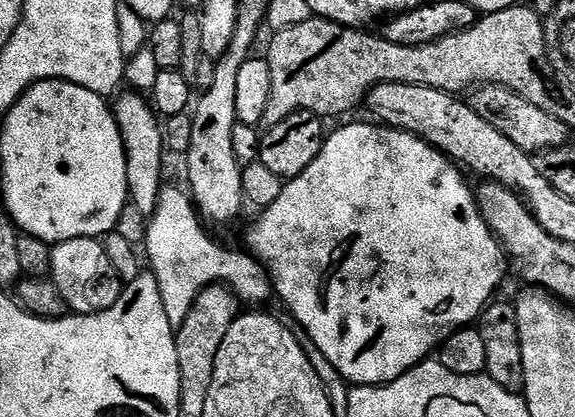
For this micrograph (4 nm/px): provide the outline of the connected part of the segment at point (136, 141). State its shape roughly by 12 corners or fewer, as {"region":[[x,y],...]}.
{"region":[[143,93],[114,102],[131,205],[151,218],[164,127]]}

